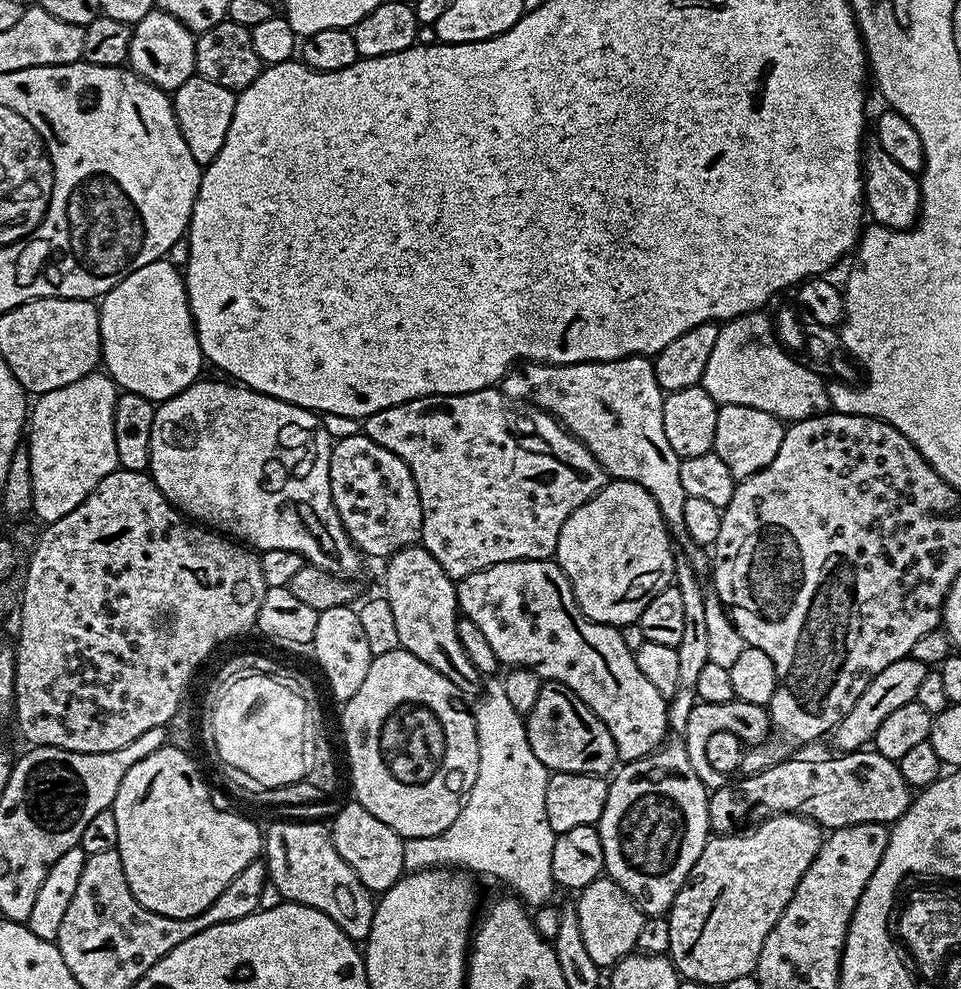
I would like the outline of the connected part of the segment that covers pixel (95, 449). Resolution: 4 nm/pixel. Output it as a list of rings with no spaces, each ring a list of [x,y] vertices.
[[[97,370],[62,386],[59,390],[41,393],[30,416],[30,434],[26,436],[30,454],[33,515],[49,524],[65,517],[79,506],[98,486],[98,482],[117,471],[117,447],[114,437],[114,406],[120,390],[112,377]]]

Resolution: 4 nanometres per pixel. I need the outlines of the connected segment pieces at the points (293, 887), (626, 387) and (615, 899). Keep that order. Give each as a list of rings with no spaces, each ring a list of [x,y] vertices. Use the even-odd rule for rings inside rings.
[[[277,819],[273,823],[266,828],[262,849],[271,887],[276,887],[284,895],[281,897],[285,901],[310,906],[314,910],[326,914],[326,918],[334,921],[351,940],[367,941],[376,909],[374,896],[366,886],[362,886],[358,874],[354,874],[354,870],[350,870],[350,866],[346,866],[346,858],[342,858],[342,854],[338,854],[332,841],[329,825],[324,822],[297,822],[292,819]]]
[[[627,356],[614,362],[582,362],[581,364],[524,362],[515,370],[508,371],[498,387],[507,399],[513,402],[527,402],[555,416],[571,436],[582,441],[586,450],[590,450],[590,454],[598,458],[598,462],[612,480],[629,480],[645,488],[654,498],[671,535],[677,541],[688,540],[684,521],[688,495],[686,490],[682,490],[681,459],[678,454],[674,454],[669,440],[666,439],[666,430],[662,427],[662,406],[666,394],[658,386],[654,363],[649,357]]]
[[[601,878],[590,882],[590,886],[579,889],[580,896],[574,901],[578,914],[578,926],[582,926],[582,942],[590,958],[601,970],[611,969],[624,956],[631,956],[637,951],[638,934],[642,930],[642,922],[646,918],[636,904],[612,880]]]

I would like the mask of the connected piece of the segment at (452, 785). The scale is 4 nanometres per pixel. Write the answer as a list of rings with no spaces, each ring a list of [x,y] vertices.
[[[398,647],[381,656],[373,656],[354,698],[343,705],[340,724],[344,727],[344,744],[348,747],[348,768],[352,771],[355,803],[360,804],[378,822],[386,822],[405,840],[430,838],[442,834],[462,810],[464,800],[478,778],[478,734],[476,719],[464,708],[465,697],[434,666],[414,658]]]

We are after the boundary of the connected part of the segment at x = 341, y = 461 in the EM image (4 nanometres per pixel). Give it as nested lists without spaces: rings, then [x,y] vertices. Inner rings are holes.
[[[357,432],[333,443],[330,458],[330,488],[343,528],[352,544],[359,548],[363,555],[382,560],[396,553],[399,548],[411,547],[419,541],[422,528],[421,499],[418,498],[418,490],[409,467],[402,458],[390,453],[390,450],[386,450],[364,433]]]

